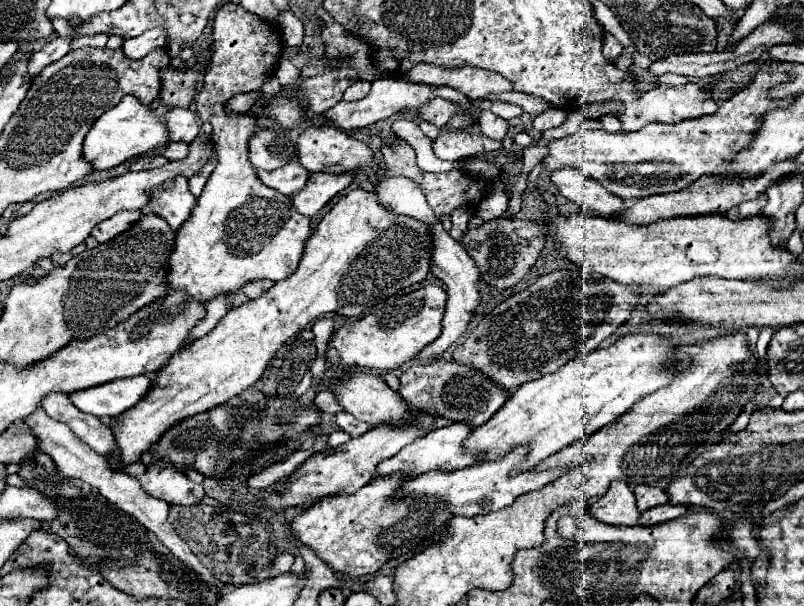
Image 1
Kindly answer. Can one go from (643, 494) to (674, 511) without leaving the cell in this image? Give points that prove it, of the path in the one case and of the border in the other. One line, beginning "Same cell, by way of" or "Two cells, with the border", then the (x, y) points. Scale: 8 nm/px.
Two cells, with the border (641, 512), (647, 511), (648, 509), (652, 509), (652, 507), (665, 505), (669, 502)

